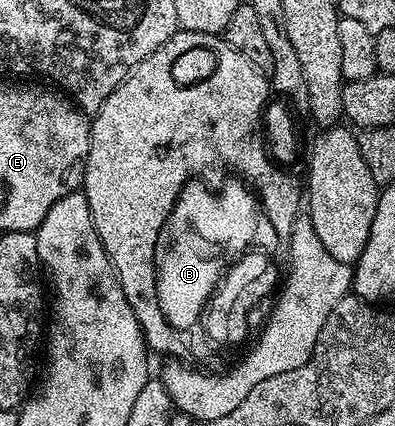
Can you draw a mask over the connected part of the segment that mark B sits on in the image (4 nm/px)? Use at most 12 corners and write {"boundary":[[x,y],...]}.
{"boundary":[[185,184],[156,296],[174,330],[200,322],[221,262],[254,240],[256,194]]}

